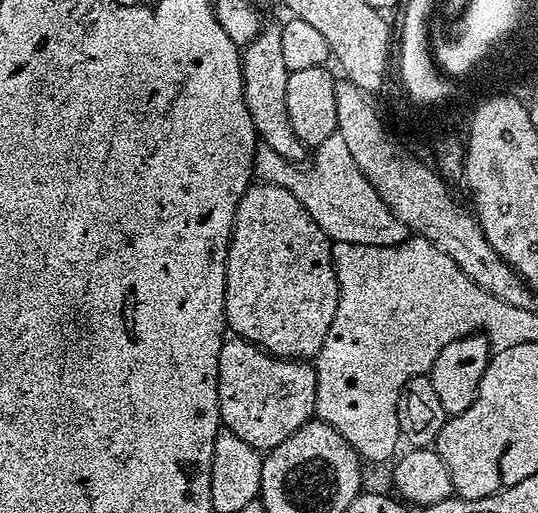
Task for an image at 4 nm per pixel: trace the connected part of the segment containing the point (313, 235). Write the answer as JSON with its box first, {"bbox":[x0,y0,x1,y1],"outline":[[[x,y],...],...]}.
{"bbox":[226,184,338,359],"outline":[[[251,184],[240,199],[226,256],[226,323],[229,332],[251,341],[272,357],[314,359],[324,347],[324,335],[336,319],[338,280],[326,232],[304,211],[300,199],[284,187]]]}

